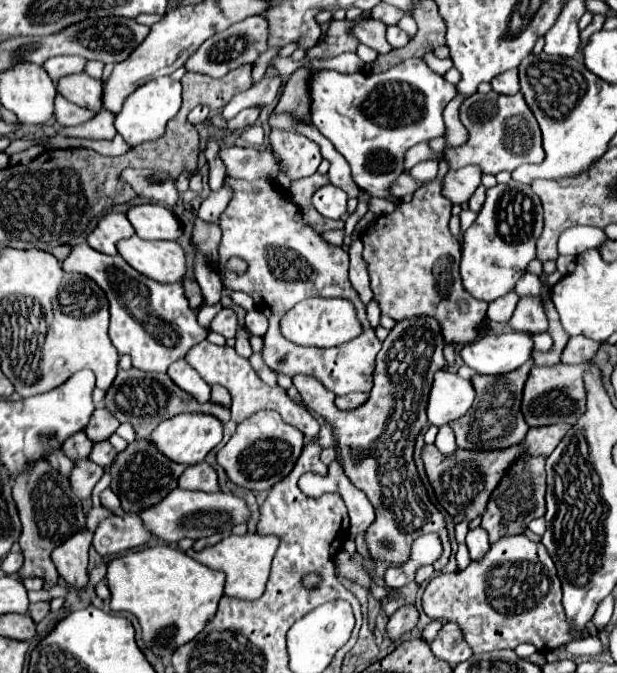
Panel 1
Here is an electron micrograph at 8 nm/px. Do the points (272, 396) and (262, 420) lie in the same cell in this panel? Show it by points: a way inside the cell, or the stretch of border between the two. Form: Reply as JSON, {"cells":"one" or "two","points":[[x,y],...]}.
{"cells":"two","points":[[238,424],[254,415],[257,411],[274,410],[279,412],[280,416],[289,425],[299,429],[306,440]]}

